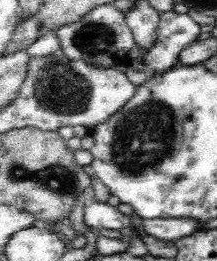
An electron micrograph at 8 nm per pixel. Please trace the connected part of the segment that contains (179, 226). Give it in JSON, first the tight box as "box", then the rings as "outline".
{"box":[142,217,200,241],"outline":[[[189,217],[143,219],[142,224],[148,235],[162,241],[174,241],[200,229],[199,223]]]}

